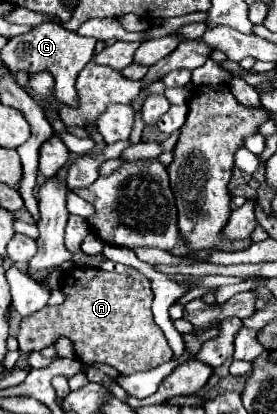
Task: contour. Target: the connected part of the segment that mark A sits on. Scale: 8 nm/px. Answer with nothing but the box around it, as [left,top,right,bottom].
[18,266,172,376]

